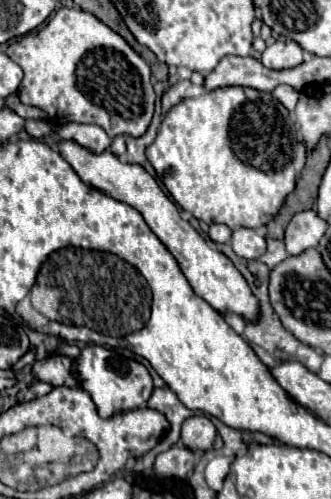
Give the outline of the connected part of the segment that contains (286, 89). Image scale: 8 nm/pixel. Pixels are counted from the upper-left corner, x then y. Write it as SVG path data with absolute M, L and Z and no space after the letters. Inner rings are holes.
M278 85L272 89L272 95L288 109L288 111L294 111L296 103L298 103L298 91L290 85Z

